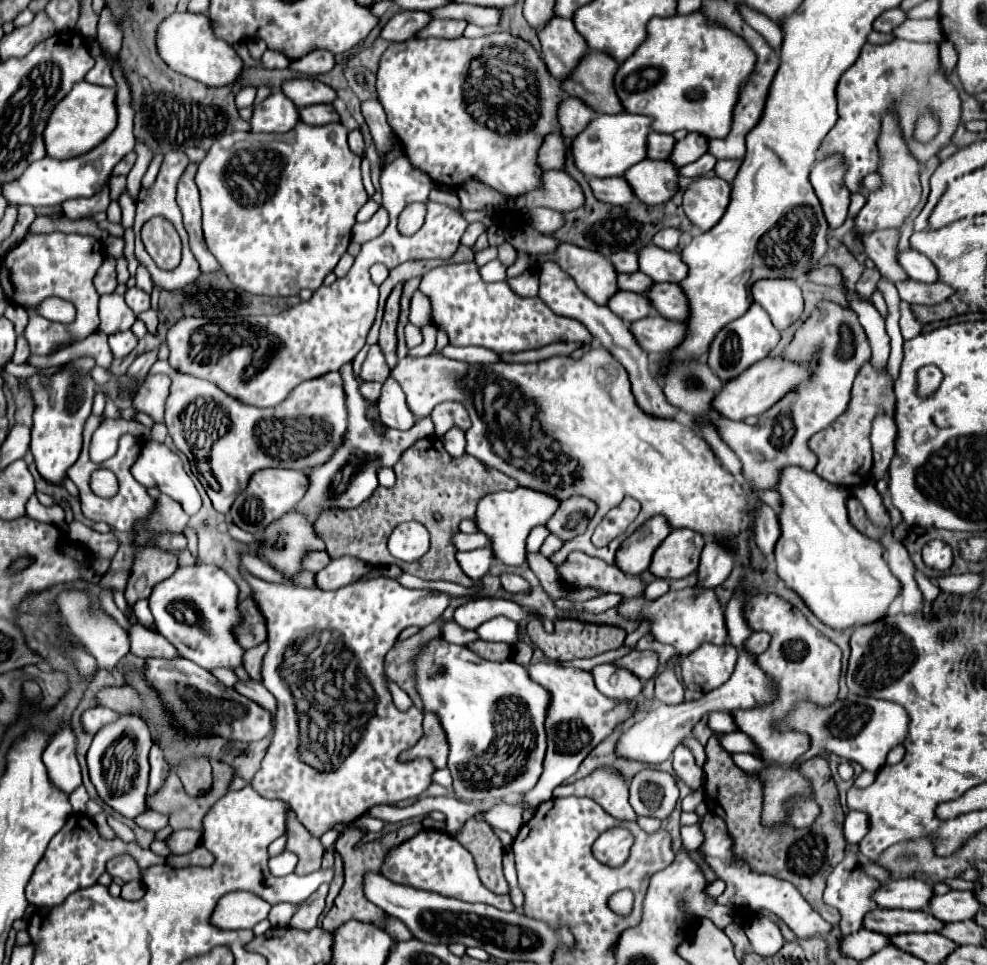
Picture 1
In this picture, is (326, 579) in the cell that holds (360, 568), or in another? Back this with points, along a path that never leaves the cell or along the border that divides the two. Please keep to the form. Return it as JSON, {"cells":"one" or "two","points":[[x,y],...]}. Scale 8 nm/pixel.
{"cells":"one","points":[[336,580]]}

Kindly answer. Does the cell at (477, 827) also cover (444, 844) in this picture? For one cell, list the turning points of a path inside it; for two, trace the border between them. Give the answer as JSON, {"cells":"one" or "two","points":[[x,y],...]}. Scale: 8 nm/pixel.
{"cells":"two","points":[[456,838],[472,854],[484,887],[497,894],[509,894]]}

